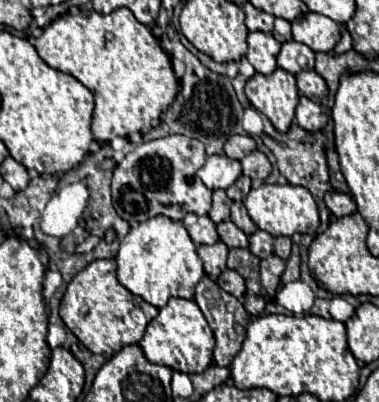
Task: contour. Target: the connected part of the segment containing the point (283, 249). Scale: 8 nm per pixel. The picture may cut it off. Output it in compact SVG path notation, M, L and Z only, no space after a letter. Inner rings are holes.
M276 237L276 241L274 241L274 253L280 259L286 261L290 257L290 245L292 245L292 239L290 237Z

